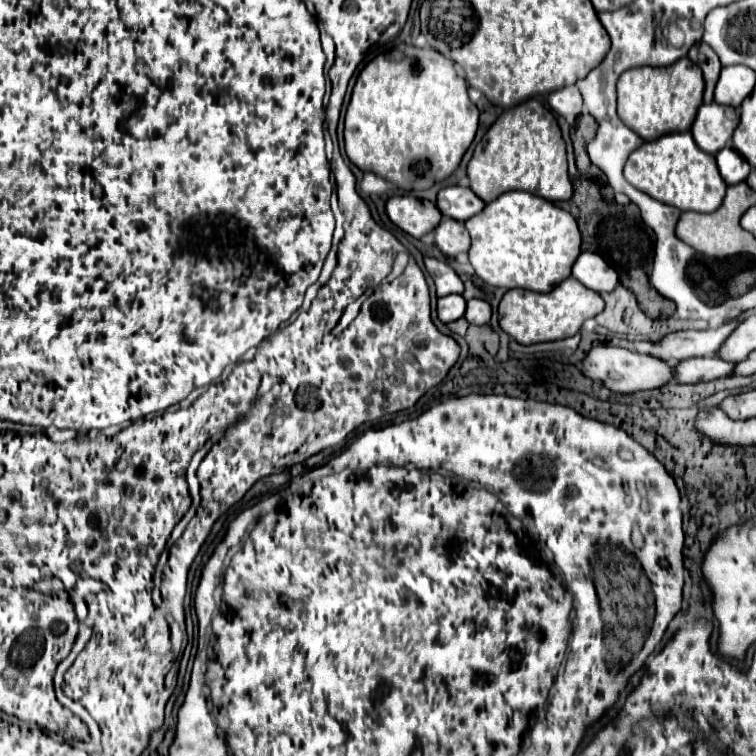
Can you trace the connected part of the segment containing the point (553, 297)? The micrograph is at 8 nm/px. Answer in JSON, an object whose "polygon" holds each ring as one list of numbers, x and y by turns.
{"polygon":[[574,277,564,279,556,289,550,293,534,293,526,289,510,289,498,307,500,313,500,327,518,343,532,345,542,341,558,341,574,337,582,323,590,317,596,317,604,309,604,299,584,287]]}

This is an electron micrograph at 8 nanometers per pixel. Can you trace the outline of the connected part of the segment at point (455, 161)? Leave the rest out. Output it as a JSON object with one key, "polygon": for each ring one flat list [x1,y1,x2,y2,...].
{"polygon":[[398,43,396,47,392,47,392,51,374,57,374,59,362,69,362,73,360,73,358,79,356,79,356,85,354,85,354,91,352,91,352,99,350,99,350,105,348,105,348,111,346,111,346,121,344,121,346,155,348,155,348,159,350,159,358,169,362,169,362,171,372,171,372,173,384,177,386,181,394,183,394,185,400,187,400,189,406,189,406,191,430,189,434,183,444,181,446,177,450,177,450,175,458,169,462,155,466,153,466,149,470,147,470,143,472,143,472,139,474,139,474,135,476,135,476,129,478,129,478,109,476,109,476,105,468,99,466,81,456,73,454,63,452,63,450,59,446,59,444,55,436,53,436,51,418,49,418,47,414,47,414,45]]}

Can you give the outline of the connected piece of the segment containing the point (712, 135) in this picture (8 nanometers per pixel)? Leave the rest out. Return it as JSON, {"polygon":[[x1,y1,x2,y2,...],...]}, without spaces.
{"polygon":[[716,101,704,103,698,109,696,121,692,125,692,137,702,151,716,153,726,147,734,129,738,125,738,111,734,107,720,105]]}

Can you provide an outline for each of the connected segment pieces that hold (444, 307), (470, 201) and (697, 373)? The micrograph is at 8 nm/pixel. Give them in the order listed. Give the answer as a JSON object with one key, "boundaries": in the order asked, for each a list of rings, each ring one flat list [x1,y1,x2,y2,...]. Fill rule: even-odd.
{"boundaries":[[[448,295,438,299,438,319,442,323,452,323,460,317,464,317,466,301,462,295]],[[450,185,440,189,436,207,440,207,440,213,456,219,456,221,466,221,474,215,478,215,484,209,484,201,472,193,468,187,460,185]],[[696,357,678,363,674,381,678,383,704,383,720,377,732,377,736,363,726,363,720,357]]]}

